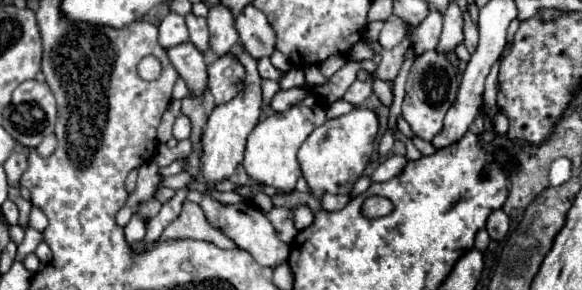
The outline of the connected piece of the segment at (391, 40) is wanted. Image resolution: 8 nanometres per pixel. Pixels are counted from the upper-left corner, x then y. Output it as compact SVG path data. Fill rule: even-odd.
M390 16L386 22L384 22L384 28L380 32L380 46L384 48L394 48L396 44L402 42L406 30L404 30L404 20L398 18L398 16Z

